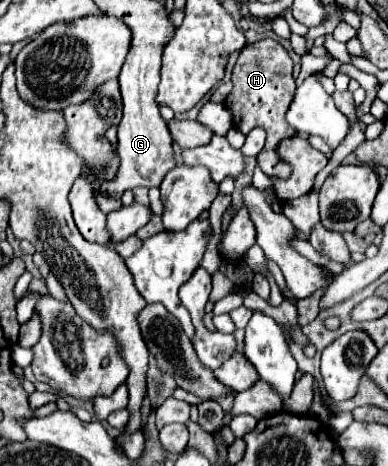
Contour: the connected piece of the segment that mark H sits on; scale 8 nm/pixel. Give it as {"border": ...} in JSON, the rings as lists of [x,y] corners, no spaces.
{"border":[[[267,37],[263,40],[245,46],[239,53],[231,80],[233,80],[233,90],[225,100],[225,106],[233,114],[233,124],[239,128],[243,134],[253,130],[255,126],[265,128],[267,132],[267,144],[259,152],[257,160],[261,162],[261,170],[267,176],[277,176],[277,178],[287,178],[289,176],[289,166],[281,164],[275,156],[275,148],[283,138],[289,138],[295,134],[295,130],[285,122],[285,112],[293,100],[295,94],[295,80],[291,76],[293,72],[293,62],[287,50],[276,40]]]}

